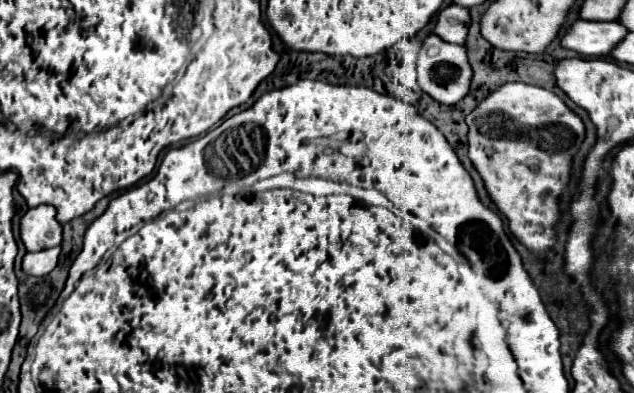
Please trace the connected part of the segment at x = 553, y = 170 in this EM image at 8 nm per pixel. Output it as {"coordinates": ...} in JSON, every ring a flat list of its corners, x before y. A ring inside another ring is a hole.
{"coordinates":[[510,82,484,98,466,116,466,124,470,128,468,156,480,172,490,198,508,218,512,234,532,252,546,252,554,244,554,238,548,232,552,232,552,220,560,216,558,196,568,184,572,154,578,152,578,146,584,140,580,116,550,90]]}

